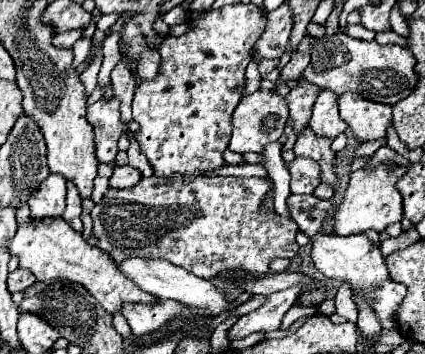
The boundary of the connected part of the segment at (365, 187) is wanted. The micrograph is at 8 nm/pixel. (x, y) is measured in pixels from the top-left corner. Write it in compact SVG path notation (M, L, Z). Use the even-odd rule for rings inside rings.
M386 163L376 169L358 169L350 175L350 183L346 187L344 199L332 211L332 235L352 235L352 233L366 233L378 231L382 233L388 225L402 221L402 197L396 191L396 181L406 173L404 167L388 173Z

